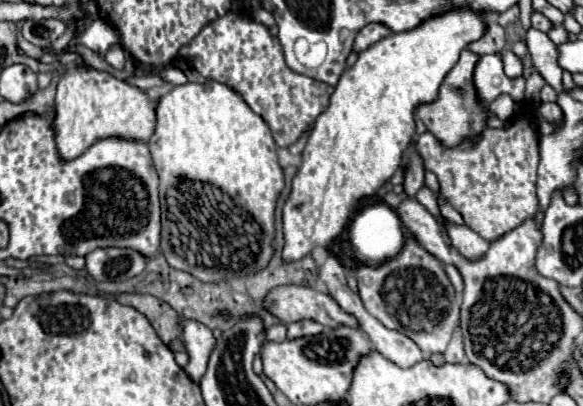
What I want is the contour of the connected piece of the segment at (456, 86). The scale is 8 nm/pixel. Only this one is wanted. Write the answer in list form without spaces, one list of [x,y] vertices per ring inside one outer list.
[[[471,50],[461,52],[459,62],[451,68],[451,72],[445,76],[439,88],[439,98],[433,104],[423,104],[417,108],[417,116],[421,118],[421,122],[445,148],[457,148],[467,140],[477,142],[483,130],[487,128],[489,108],[485,108],[485,104],[479,100],[477,88],[473,84],[473,70],[477,62],[479,62],[479,56],[473,54]]]

